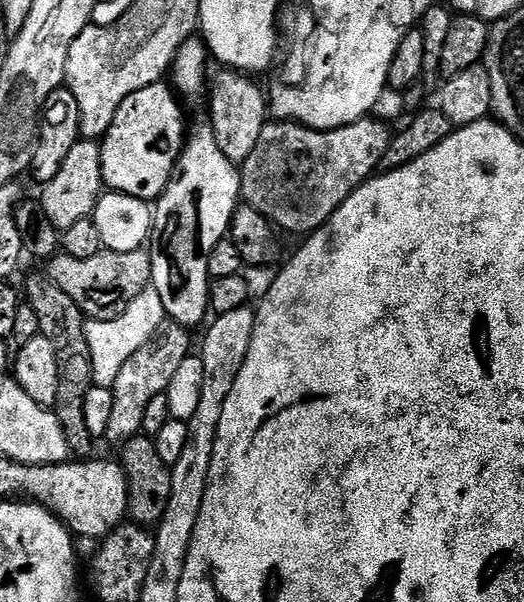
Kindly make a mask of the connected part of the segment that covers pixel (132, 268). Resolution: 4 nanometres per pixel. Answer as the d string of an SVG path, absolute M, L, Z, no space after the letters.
M102 249L94 253L94 257L79 259L63 253L57 253L47 260L46 274L62 293L67 293L70 301L78 305L78 309L88 319L101 319L110 321L118 317L138 297L138 293L150 286L151 257L147 250L141 249L130 253L118 253Z

